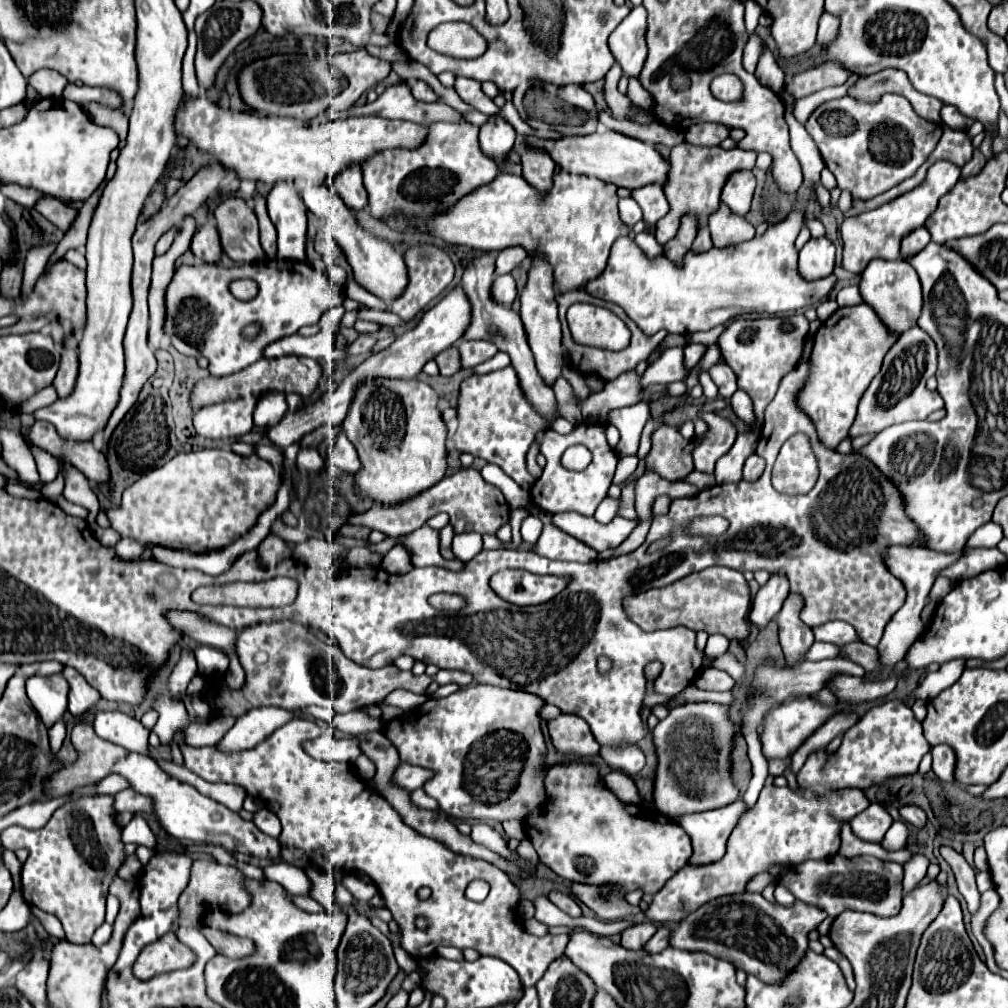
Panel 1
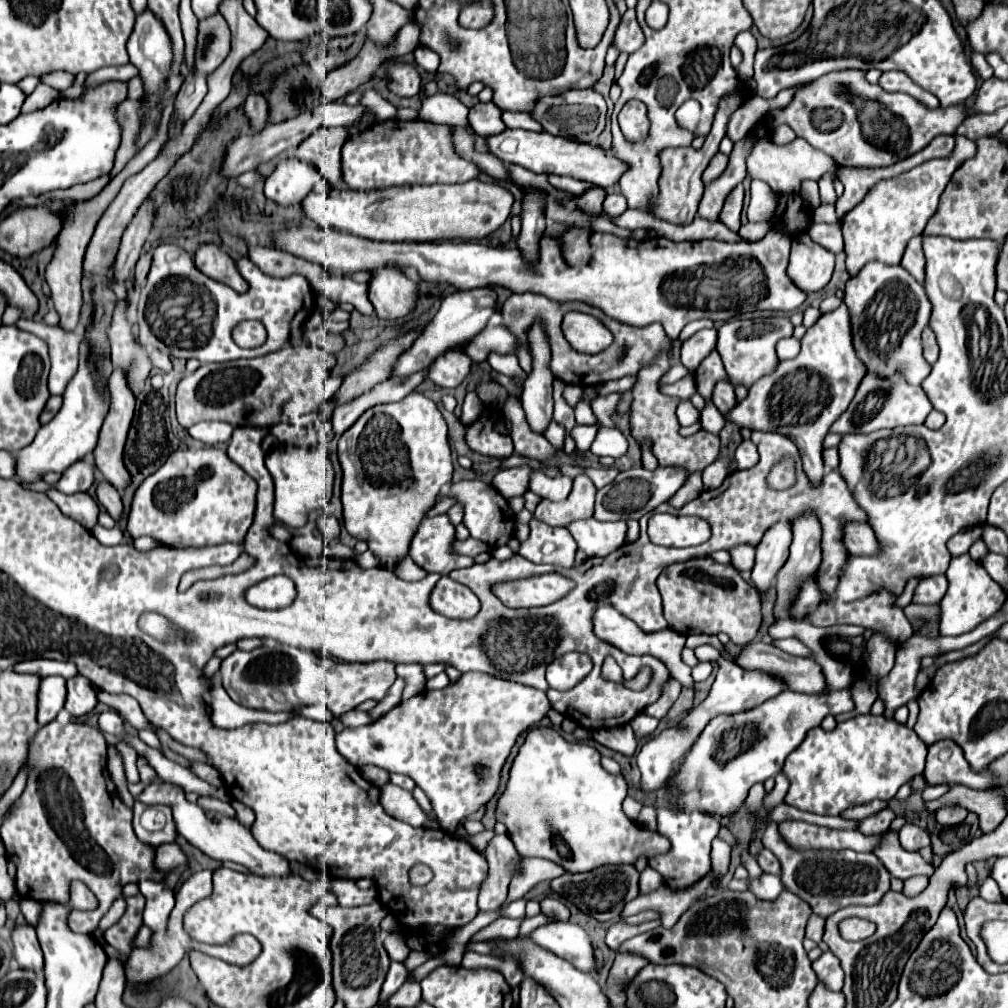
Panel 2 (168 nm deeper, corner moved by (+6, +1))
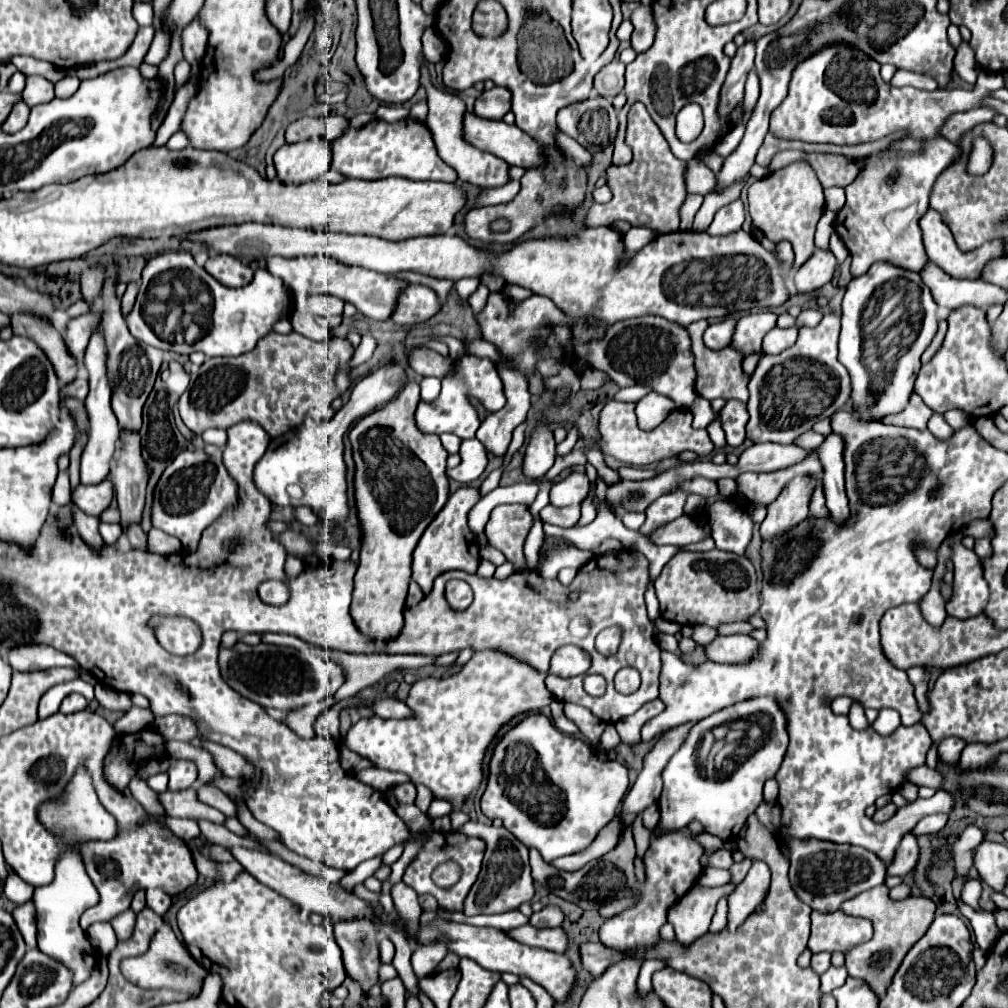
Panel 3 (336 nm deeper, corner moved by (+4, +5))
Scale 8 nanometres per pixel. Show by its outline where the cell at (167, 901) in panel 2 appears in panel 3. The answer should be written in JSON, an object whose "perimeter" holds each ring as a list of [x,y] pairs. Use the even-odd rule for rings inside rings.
{"perimeter":[[[165,918],[161,920],[161,924],[159,924],[159,928],[157,928],[157,932],[155,932],[155,936],[151,940],[149,950],[139,958],[123,960],[121,962],[121,972],[129,982],[133,982],[133,984],[137,984],[141,988],[147,988],[147,990],[149,988],[175,988],[175,990],[183,990],[183,992],[197,992],[199,990],[199,978],[207,976],[207,972],[191,958],[191,954],[187,954],[187,948],[177,940],[177,936],[173,934],[173,930],[171,930],[169,922],[165,922]],[[167,962],[177,962],[177,964],[187,966],[189,974],[185,974],[185,976],[175,974],[171,968],[165,966]]]}

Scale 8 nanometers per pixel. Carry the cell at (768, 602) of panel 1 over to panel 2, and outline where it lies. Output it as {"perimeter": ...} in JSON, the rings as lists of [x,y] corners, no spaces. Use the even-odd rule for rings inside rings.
{"perimeter":[[[791,522],[773,524],[757,544],[755,566],[751,570],[751,580],[757,588],[769,588],[781,566],[787,562],[791,546]]]}

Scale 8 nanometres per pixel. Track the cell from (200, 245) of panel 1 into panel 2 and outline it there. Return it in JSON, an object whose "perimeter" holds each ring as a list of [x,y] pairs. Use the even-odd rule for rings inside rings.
{"perimeter":[[[203,244],[195,254],[195,266],[209,278],[231,286],[235,292],[245,292],[247,282],[239,274],[235,260],[229,254],[223,254],[213,244]]]}

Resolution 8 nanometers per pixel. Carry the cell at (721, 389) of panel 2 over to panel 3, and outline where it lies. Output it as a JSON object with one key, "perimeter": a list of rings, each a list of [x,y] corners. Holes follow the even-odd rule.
{"perimeter":[[[725,400],[725,406],[719,412],[723,430],[727,434],[727,444],[729,446],[739,446],[745,440],[745,424],[749,420],[745,402],[739,400]]]}

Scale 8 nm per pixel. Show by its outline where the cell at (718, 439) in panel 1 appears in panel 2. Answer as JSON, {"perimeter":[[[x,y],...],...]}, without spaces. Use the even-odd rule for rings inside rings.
{"perimeter":[[[693,472],[689,476],[689,480],[685,482],[685,486],[669,500],[669,504],[673,508],[681,508],[685,506],[685,502],[691,502],[693,498],[697,498],[703,492],[703,482],[701,482],[701,472]]]}

